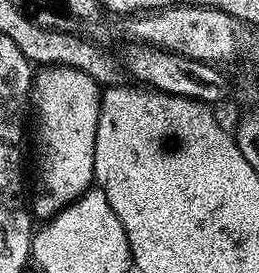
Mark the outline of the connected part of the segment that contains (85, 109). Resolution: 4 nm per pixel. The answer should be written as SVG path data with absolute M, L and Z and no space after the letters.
M48 65L39 68L32 77L32 109L38 112L38 141L42 146L38 153L38 173L42 176L42 185L46 193L33 198L32 213L35 218L49 219L55 213L61 213L67 205L74 204L86 190L95 184L94 179L94 148L96 147L96 127L102 106L103 90L92 79L92 75L84 75L84 71Z

